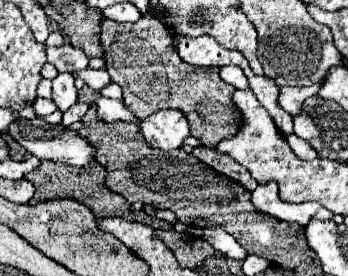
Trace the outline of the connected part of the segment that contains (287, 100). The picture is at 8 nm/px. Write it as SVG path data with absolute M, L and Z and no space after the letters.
M319 83L311 85L311 87L281 87L279 93L279 103L285 111L289 111L291 115L297 115L301 111L301 105L307 97L313 97L319 93Z

